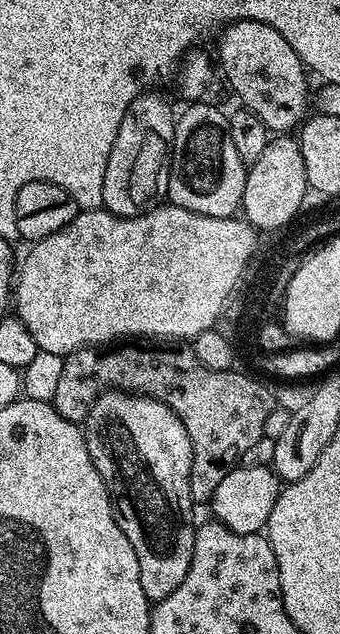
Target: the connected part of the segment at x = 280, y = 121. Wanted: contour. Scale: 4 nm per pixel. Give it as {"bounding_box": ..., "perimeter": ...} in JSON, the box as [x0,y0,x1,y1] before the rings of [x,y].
{"bounding_box":[216,22,312,136],"perimeter":[[[231,22],[221,34],[216,62],[221,77],[222,74],[226,77],[227,84],[242,101],[239,103],[258,116],[266,129],[275,135],[286,136],[297,131],[311,109],[312,86],[306,83],[308,71],[300,56],[296,56],[292,44],[288,44],[276,28],[259,22]]]}

